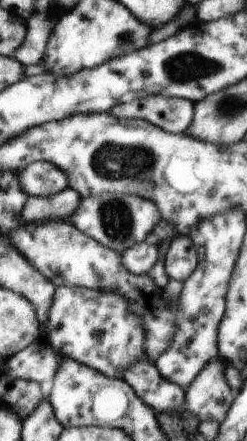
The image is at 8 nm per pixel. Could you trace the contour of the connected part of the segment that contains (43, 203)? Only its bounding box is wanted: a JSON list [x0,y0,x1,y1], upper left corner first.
[22,187,80,221]

